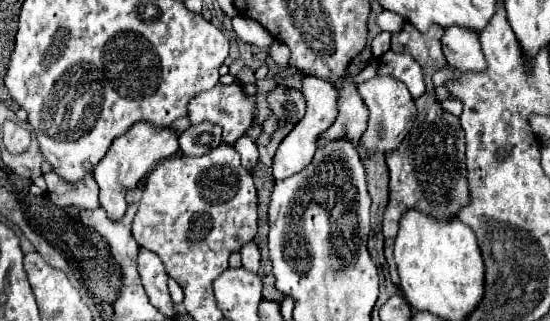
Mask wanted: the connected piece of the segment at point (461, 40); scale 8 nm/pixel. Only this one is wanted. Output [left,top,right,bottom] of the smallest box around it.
[441,26,487,72]

